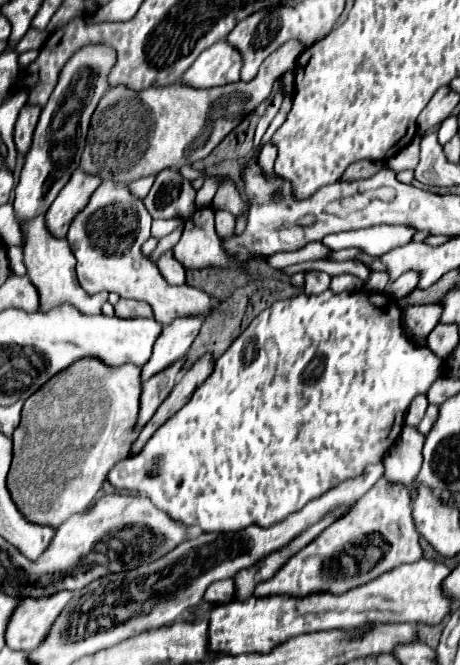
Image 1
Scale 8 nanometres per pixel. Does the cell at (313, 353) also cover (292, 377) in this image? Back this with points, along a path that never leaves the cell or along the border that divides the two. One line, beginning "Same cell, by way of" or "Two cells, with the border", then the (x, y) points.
Same cell, by way of (293, 372)

